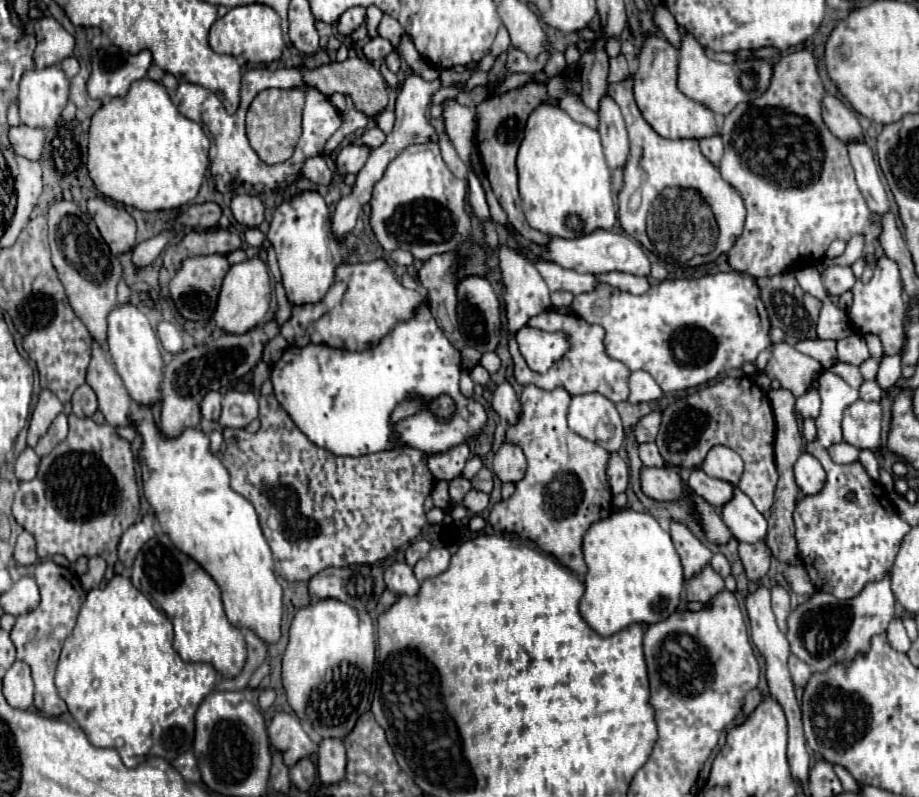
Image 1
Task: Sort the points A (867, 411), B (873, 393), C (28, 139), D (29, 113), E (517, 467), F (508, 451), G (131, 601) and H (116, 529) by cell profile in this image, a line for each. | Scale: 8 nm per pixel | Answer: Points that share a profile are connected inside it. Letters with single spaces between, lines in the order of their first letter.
A
B
C
D
E F
G
H

